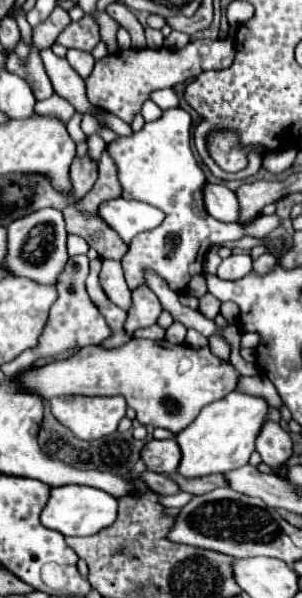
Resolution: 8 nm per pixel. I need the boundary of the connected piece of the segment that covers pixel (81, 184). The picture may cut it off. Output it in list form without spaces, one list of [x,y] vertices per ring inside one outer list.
[[[87,155],[83,159],[77,159],[73,161],[73,187],[77,189],[77,197],[85,197],[85,193],[93,187],[95,179],[97,179],[97,165],[91,163],[87,159]]]

